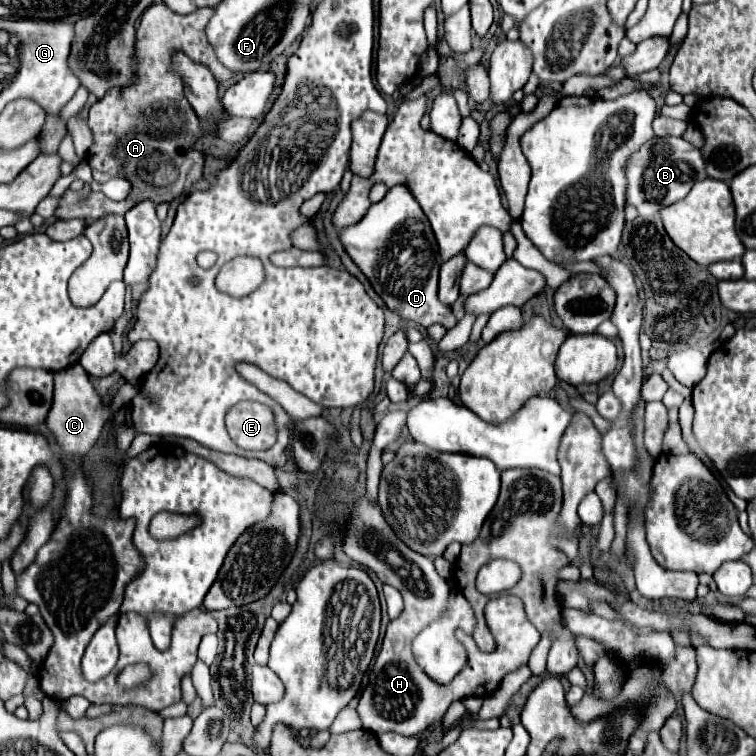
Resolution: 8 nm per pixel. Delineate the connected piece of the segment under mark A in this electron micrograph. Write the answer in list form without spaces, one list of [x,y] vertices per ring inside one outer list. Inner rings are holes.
[[[153,3],[141,15],[137,29],[139,77],[135,85],[129,85],[119,93],[113,89],[107,97],[91,105],[87,117],[89,129],[93,131],[93,145],[87,155],[93,169],[93,181],[107,183],[113,177],[123,177],[131,183],[131,193],[123,201],[111,201],[101,191],[65,191],[63,205],[59,205],[59,213],[55,213],[59,219],[101,219],[105,215],[125,215],[141,201],[153,201],[155,205],[171,203],[181,195],[189,195],[191,187],[203,177],[205,153],[193,147],[203,131],[195,125],[197,117],[189,117],[189,103],[183,93],[181,75],[175,73],[171,57],[173,53],[187,53],[191,61],[205,65],[217,83],[225,83],[237,75],[237,71],[219,63],[205,37],[205,27],[213,13],[215,9],[205,7],[189,15],[179,15],[165,3]]]

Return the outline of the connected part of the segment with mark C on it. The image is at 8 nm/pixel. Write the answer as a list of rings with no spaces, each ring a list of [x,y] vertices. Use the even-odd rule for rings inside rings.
[[[80,364],[69,366],[69,369],[63,369],[54,373],[54,391],[51,413],[47,415],[47,427],[51,431],[51,435],[55,437],[57,447],[67,455],[67,457],[83,457],[89,453],[89,449],[95,445],[97,437],[101,435],[101,429],[105,425],[105,421],[110,416],[129,403],[139,388],[128,382],[122,384],[108,407],[103,407],[99,395],[95,393],[95,389],[89,379],[89,375],[85,372]]]

